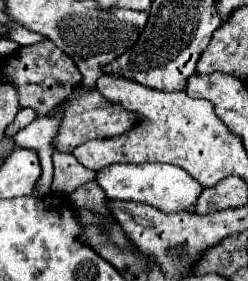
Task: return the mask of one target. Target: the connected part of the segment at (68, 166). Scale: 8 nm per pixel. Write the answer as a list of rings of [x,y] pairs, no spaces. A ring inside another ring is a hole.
[[[56,150],[52,154],[52,160],[54,160],[54,180],[52,180],[54,194],[70,194],[78,186],[96,178],[96,172],[86,170],[72,154]]]

